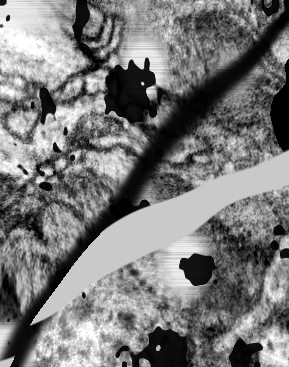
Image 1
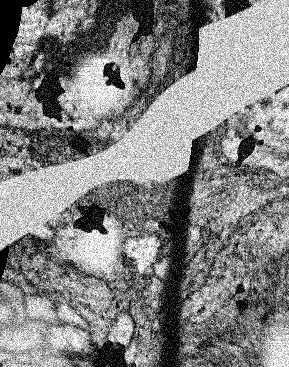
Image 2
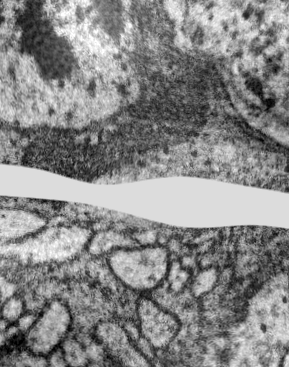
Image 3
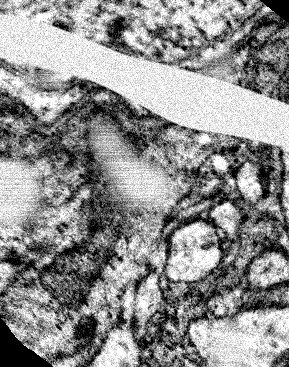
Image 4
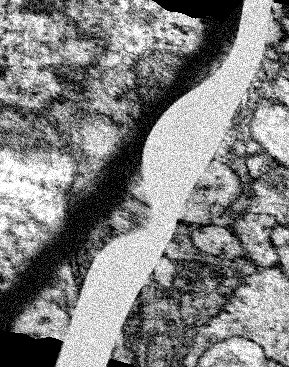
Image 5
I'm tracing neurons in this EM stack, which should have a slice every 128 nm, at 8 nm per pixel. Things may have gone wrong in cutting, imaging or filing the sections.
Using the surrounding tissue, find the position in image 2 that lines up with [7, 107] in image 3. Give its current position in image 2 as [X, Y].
[12, 114]

